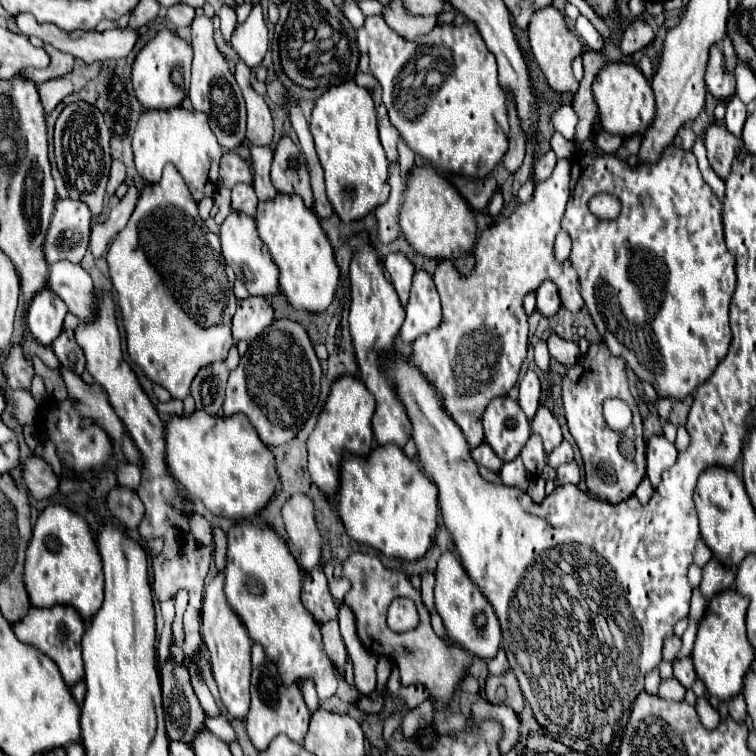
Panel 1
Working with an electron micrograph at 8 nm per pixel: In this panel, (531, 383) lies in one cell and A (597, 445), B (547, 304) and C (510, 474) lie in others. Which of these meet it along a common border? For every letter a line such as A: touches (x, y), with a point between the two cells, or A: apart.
A: apart
B: apart
C: apart

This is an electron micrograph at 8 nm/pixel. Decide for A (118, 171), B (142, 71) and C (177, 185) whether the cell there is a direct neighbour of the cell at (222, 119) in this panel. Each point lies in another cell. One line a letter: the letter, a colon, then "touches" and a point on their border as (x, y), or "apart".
A: apart
B: touches (190, 69)
C: apart

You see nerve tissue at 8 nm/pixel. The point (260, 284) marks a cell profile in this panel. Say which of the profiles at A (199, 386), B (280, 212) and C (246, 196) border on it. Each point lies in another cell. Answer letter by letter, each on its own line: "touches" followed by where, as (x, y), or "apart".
A: apart
B: touches (270, 254)
C: touches (243, 213)

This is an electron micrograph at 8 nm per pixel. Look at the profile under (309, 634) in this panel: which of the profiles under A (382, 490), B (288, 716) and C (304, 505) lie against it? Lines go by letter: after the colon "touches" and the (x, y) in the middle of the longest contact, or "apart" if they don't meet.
A: apart
B: touches (279, 673)
C: touches (298, 564)

